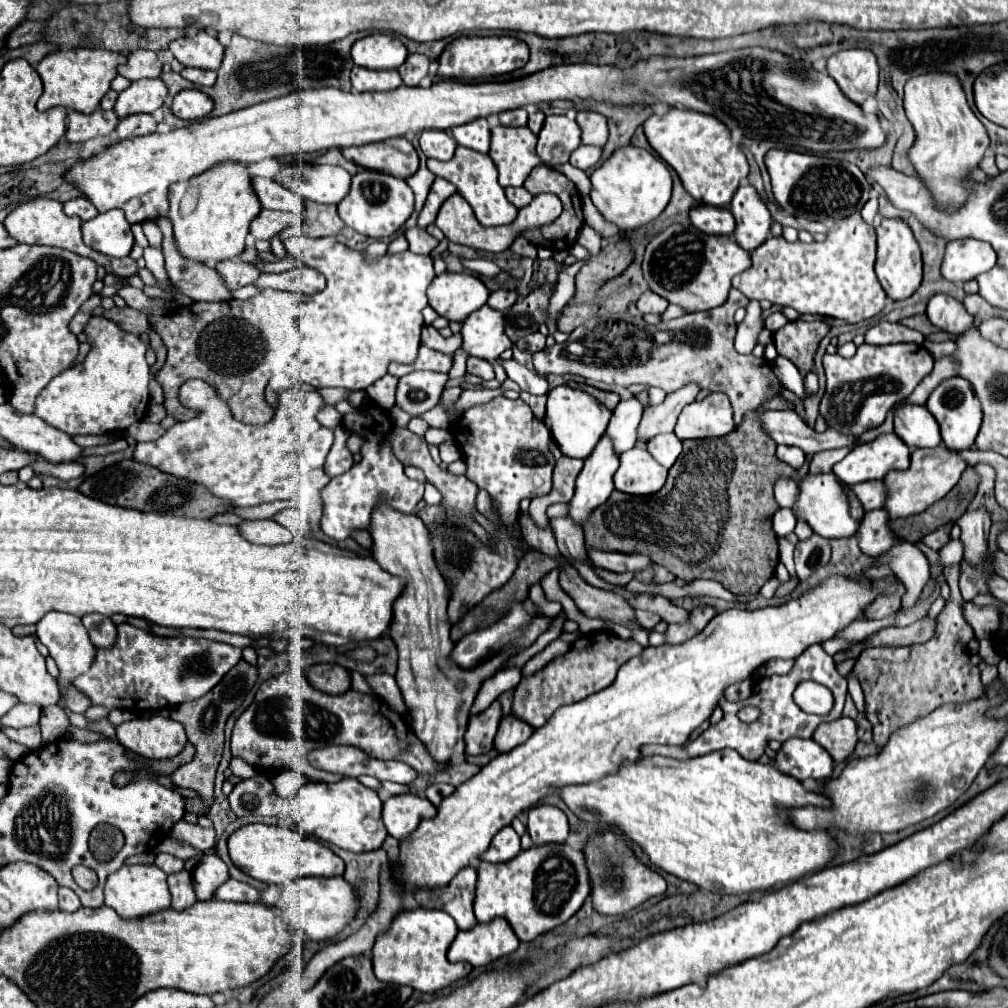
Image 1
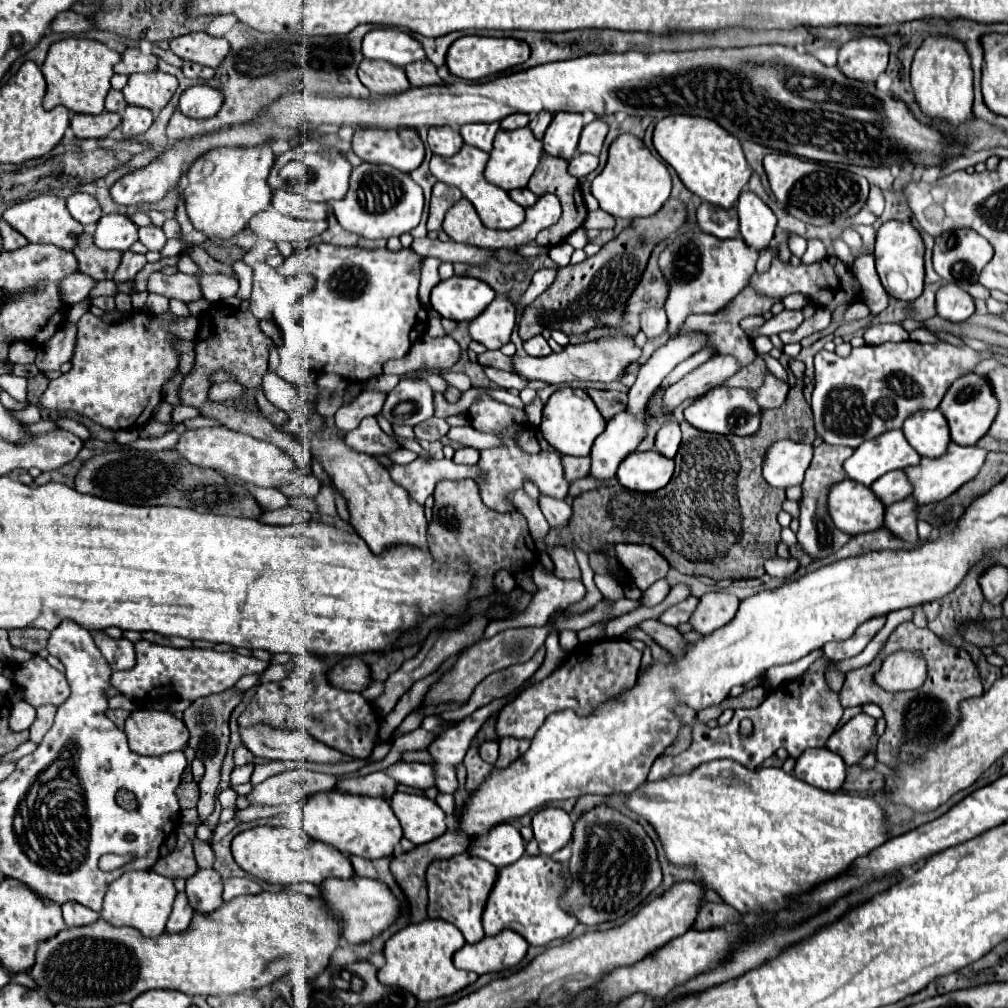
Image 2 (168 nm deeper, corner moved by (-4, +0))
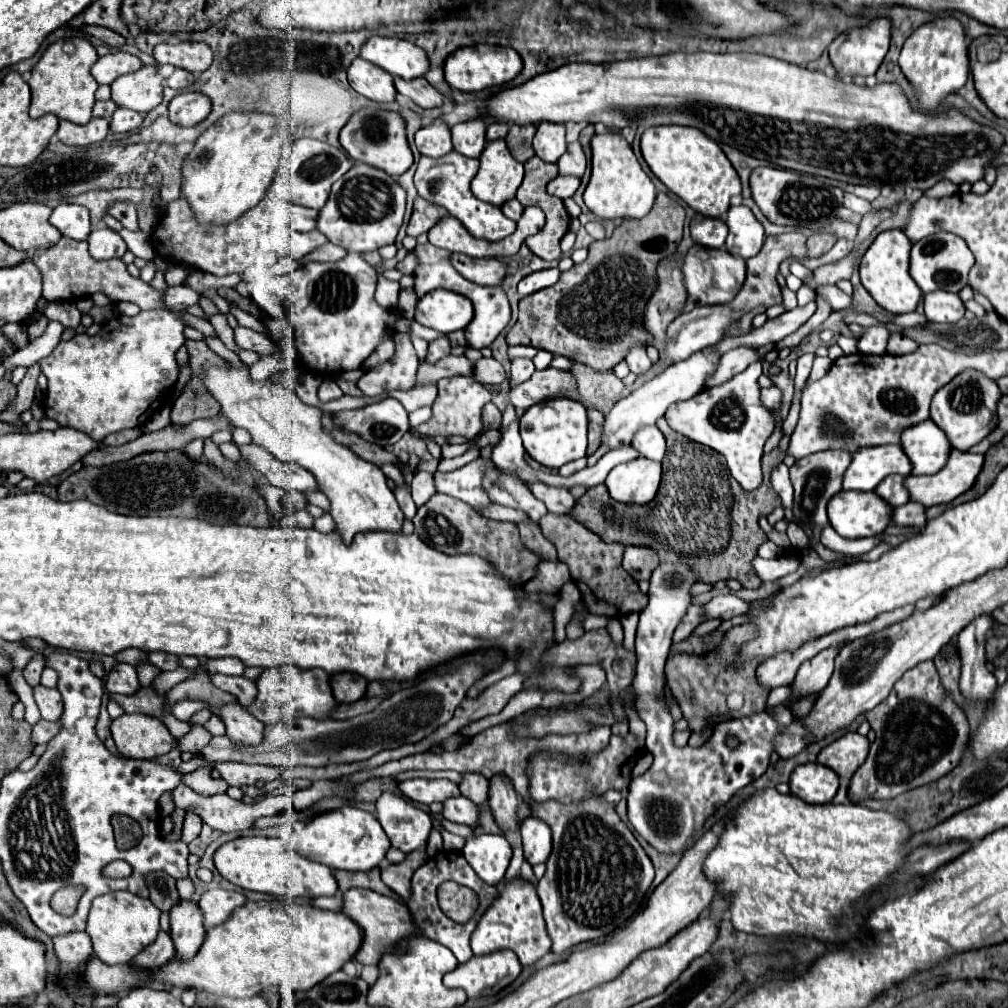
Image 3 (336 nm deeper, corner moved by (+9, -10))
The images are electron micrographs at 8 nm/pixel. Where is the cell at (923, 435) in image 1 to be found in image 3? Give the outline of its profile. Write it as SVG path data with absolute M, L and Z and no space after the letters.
M931 419L907 427L901 433L901 447L913 465L913 475L937 473L947 463L951 451L947 437Z

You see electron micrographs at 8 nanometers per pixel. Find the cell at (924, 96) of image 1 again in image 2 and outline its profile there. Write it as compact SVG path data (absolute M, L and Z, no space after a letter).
M946 35L926 37L912 61L912 87L922 113L928 119L944 119L958 127L972 117L972 65L962 41Z

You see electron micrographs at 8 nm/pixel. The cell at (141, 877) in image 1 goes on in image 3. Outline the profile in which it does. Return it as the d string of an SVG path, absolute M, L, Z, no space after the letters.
M111 891L93 901L87 921L87 933L93 939L93 951L107 965L129 963L139 951L155 941L159 931L159 909L151 899L143 899L129 891Z

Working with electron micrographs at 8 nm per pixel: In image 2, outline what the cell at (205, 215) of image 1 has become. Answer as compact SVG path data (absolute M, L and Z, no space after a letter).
M266 141L264 145L256 145L256 147L220 147L220 149L216 147L204 153L204 157L198 157L186 173L188 187L184 189L186 211L188 211L188 217L194 229L202 231L208 239L218 237L224 241L232 239L238 231L242 231L252 219L252 215L258 215L270 205L274 191L268 185L268 175L270 175L272 165L274 165L274 151L270 147L270 141Z

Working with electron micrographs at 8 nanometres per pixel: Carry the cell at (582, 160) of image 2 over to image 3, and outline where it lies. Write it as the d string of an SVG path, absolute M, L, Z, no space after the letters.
M557 175L553 181L549 181L547 185L547 191L551 195L557 195L561 199L567 199L567 197L573 197L573 193L577 191L581 179L575 177L575 175Z

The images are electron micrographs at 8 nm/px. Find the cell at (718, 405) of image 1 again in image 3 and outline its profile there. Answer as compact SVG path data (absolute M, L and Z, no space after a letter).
M757 361L743 373L735 375L735 379L719 387L705 389L687 401L679 401L665 413L665 419L673 431L729 457L729 471L745 489L757 489L761 483L763 445L775 427L771 411L759 403L757 379L762 374L762 363Z

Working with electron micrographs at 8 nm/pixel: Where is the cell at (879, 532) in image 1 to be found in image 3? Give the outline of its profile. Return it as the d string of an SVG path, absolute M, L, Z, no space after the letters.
M909 501L901 507L895 507L893 515L891 515L891 523L897 527L923 527L927 523L925 507L919 503L913 503L913 501Z

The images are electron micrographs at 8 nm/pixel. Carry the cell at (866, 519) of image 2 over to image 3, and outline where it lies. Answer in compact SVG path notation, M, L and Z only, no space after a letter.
M839 491L827 505L829 523L845 539L881 535L891 521L891 511L873 491Z

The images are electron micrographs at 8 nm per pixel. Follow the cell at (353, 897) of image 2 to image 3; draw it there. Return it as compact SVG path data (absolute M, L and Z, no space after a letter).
M365 889L345 891L341 913L345 913L351 921L355 921L363 931L361 947L355 953L355 961L359 961L361 965L377 965L377 961L383 953L391 953L395 949L395 943L399 943L401 939L411 937L415 933L415 925L409 915L409 909L403 903L399 903L391 897L379 895L375 891L365 891Z

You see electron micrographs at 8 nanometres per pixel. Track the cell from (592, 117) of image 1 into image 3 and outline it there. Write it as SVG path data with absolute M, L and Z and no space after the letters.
M579 141L569 143L567 145L567 151L559 157L557 165L559 165L559 173L561 175L577 175L577 177L583 177L587 159L585 159L585 153L583 153L581 143Z

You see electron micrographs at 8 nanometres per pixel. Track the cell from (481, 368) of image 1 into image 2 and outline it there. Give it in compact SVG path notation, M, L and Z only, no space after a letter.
M486 367L484 371L486 371L486 375L488 375L488 379L492 383L496 383L498 387L504 387L504 389L518 389L518 391L522 391L528 385L528 379L522 379L516 373L508 373L508 371L492 369L492 367Z

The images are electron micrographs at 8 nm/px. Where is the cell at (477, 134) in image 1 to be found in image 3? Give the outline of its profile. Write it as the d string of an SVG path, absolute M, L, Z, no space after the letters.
M481 119L457 123L455 127L451 127L453 149L463 153L465 157L479 157L487 143L485 129L487 129L487 125Z

